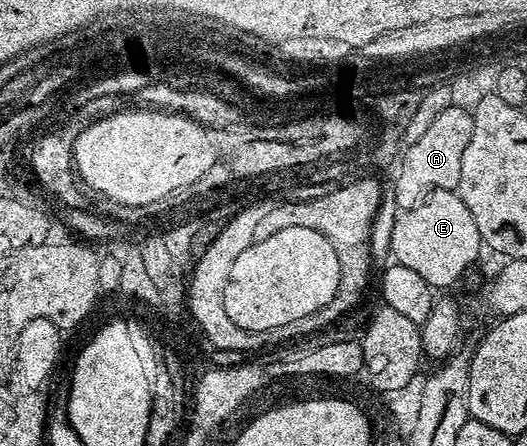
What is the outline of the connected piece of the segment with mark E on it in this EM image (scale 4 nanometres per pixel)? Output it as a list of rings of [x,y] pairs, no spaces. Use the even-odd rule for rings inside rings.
[[[437,189],[420,205],[398,212],[397,222],[389,233],[393,248],[392,260],[403,267],[411,267],[434,290],[440,291],[453,285],[473,264],[483,250],[479,227],[471,219],[471,211],[454,190]]]

